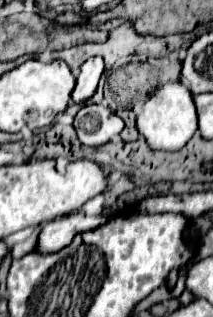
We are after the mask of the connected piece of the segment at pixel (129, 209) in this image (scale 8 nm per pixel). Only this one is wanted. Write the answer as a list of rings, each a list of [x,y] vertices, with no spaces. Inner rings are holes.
[[[116,204],[112,210],[102,210],[98,216],[86,216],[86,214],[78,212],[78,214],[66,216],[66,218],[56,218],[56,220],[44,224],[44,228],[38,236],[36,250],[58,252],[58,250],[66,248],[78,232],[94,230],[116,216],[128,216],[134,212],[134,206],[136,204]]]

